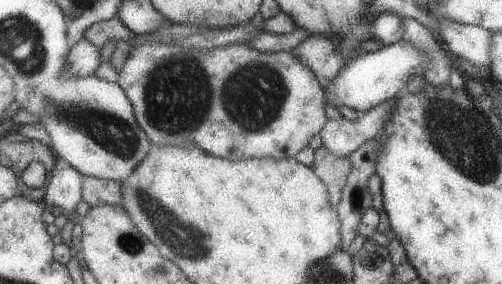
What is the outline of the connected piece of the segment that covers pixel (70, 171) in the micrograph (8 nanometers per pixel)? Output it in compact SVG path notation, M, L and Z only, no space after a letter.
M60 157L55 159L53 167L44 180L44 194L41 198L46 208L58 206L67 219L81 200L82 175Z

